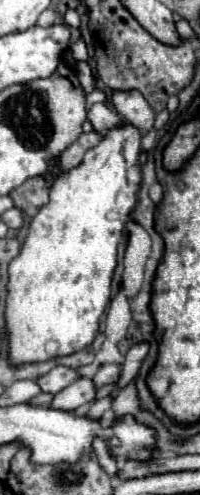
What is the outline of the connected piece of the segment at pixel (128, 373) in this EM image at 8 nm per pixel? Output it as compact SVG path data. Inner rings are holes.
M137 342L127 350L125 362L123 362L123 372L119 378L119 388L125 388L137 376L147 352L149 352L149 342Z

